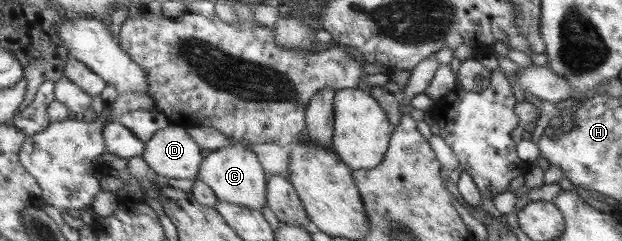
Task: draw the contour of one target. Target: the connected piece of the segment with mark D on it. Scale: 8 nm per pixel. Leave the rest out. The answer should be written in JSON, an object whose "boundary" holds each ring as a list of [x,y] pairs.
{"boundary":[[[171,123],[147,142],[142,157],[158,174],[169,179],[197,180],[204,160],[201,150],[186,128]]]}

